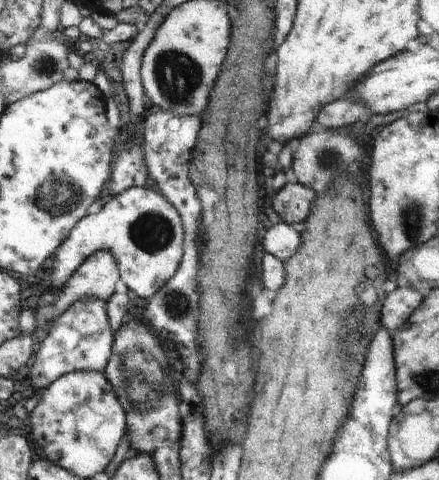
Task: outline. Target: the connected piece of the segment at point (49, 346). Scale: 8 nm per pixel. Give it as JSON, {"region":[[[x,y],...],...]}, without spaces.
{"region":[[[86,296],[71,304],[46,328],[48,334],[36,353],[36,360],[25,376],[30,375],[32,389],[45,390],[56,379],[76,371],[103,373],[112,355],[115,334],[109,325],[106,302]]]}

